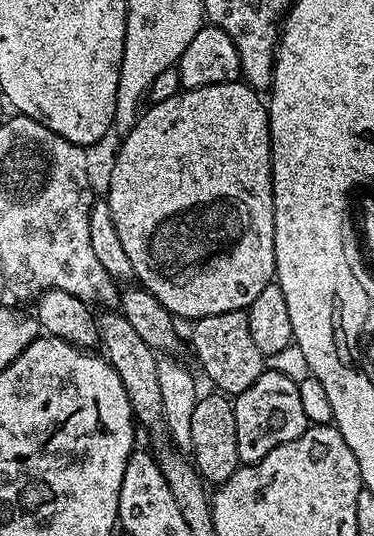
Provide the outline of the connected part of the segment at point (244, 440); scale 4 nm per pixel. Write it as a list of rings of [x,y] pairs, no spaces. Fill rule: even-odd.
[[[266,370],[245,392],[234,400],[234,431],[238,433],[238,458],[241,465],[256,464],[270,450],[286,442],[294,442],[310,427],[302,410],[299,383],[284,372]]]

